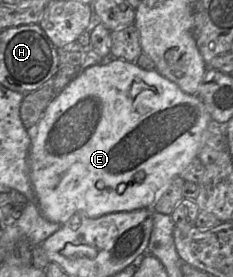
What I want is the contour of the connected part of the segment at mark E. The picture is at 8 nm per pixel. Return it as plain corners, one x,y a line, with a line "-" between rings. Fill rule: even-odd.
114,59
108,64
94,65
81,70
48,104
37,123
35,136
32,139
29,152
30,181
42,215
51,222
63,225
74,214
97,218
112,212
133,211
141,208
152,209
163,189
175,177
180,176
193,159
198,157
211,121
213,120
210,114
197,95
185,93
176,83
165,78
156,70
144,70
136,63
123,59
-
138,172
142,172
142,180
135,182
134,175

